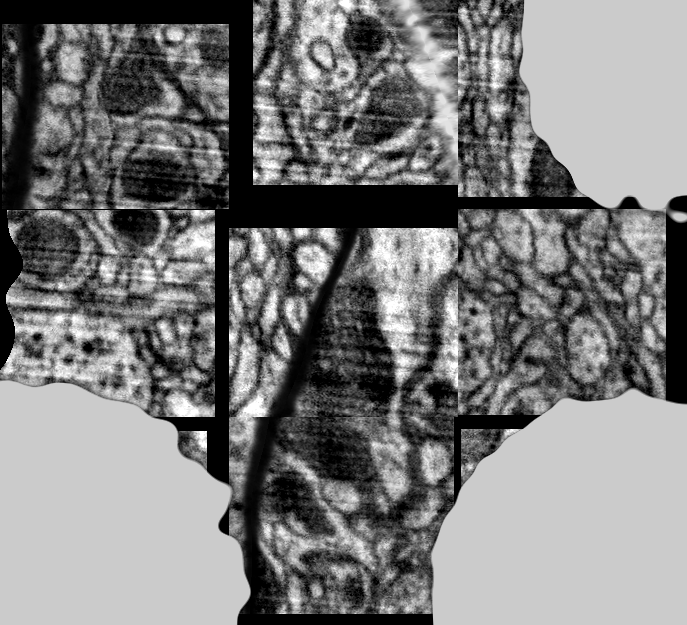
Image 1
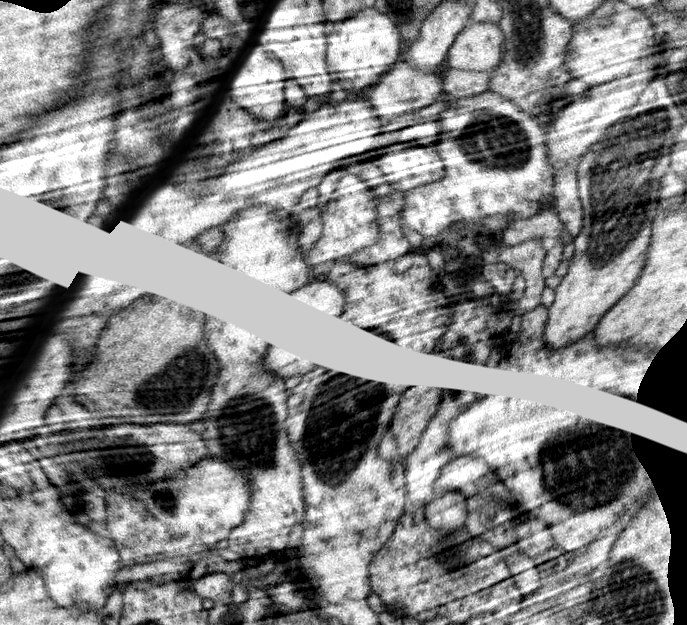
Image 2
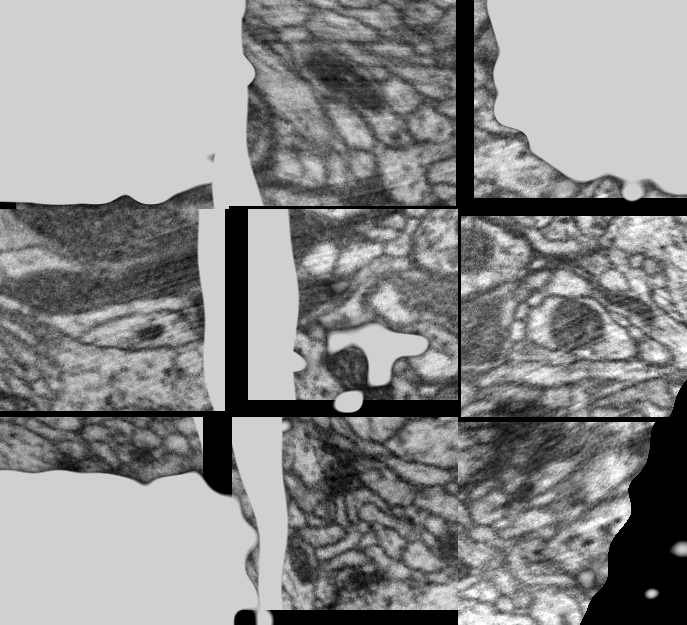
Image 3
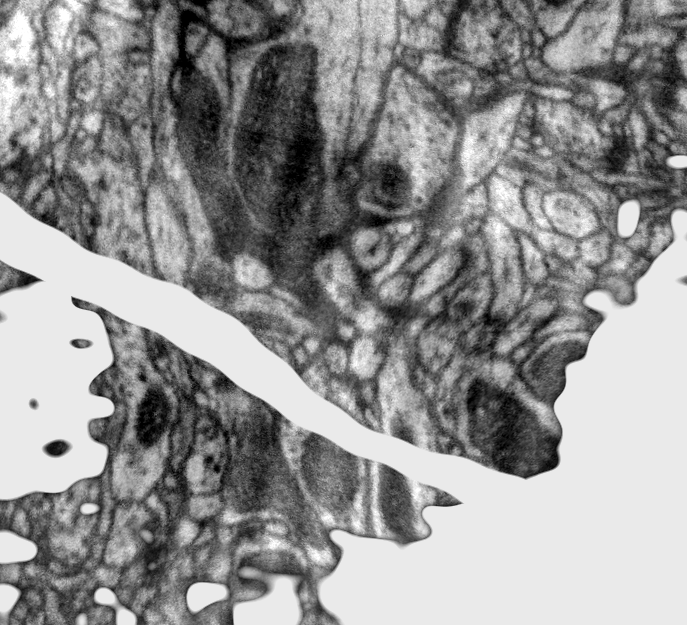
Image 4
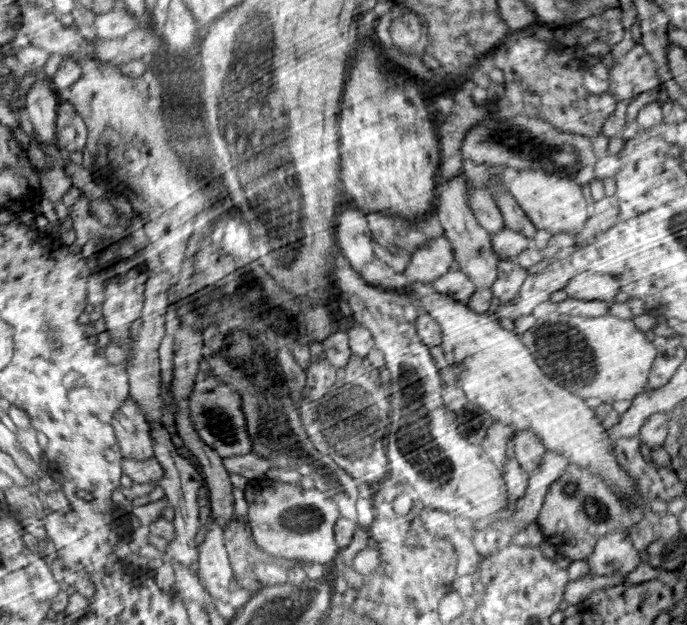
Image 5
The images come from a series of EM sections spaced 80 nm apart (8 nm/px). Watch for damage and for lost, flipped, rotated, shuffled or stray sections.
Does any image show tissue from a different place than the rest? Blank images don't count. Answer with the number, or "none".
2

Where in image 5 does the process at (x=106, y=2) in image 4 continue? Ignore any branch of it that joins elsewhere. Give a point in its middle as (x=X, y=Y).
(x=118, y=24)

